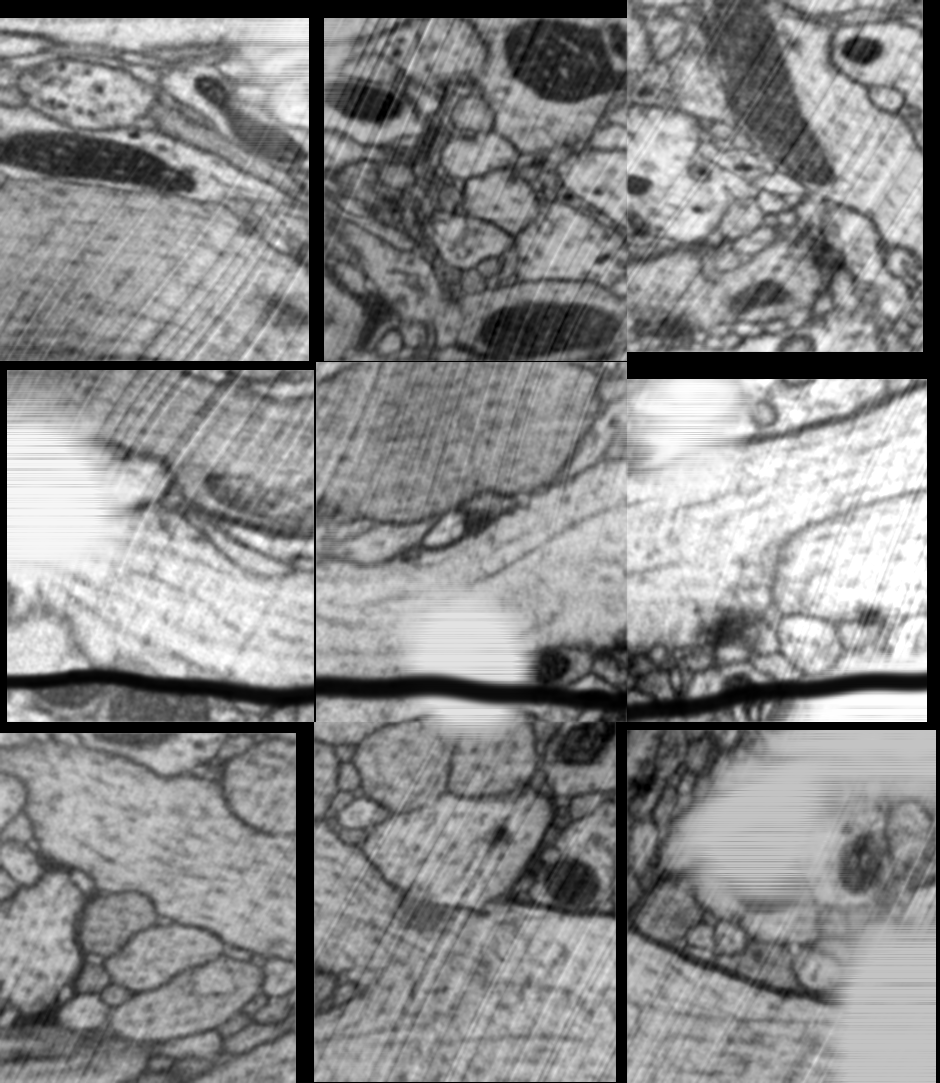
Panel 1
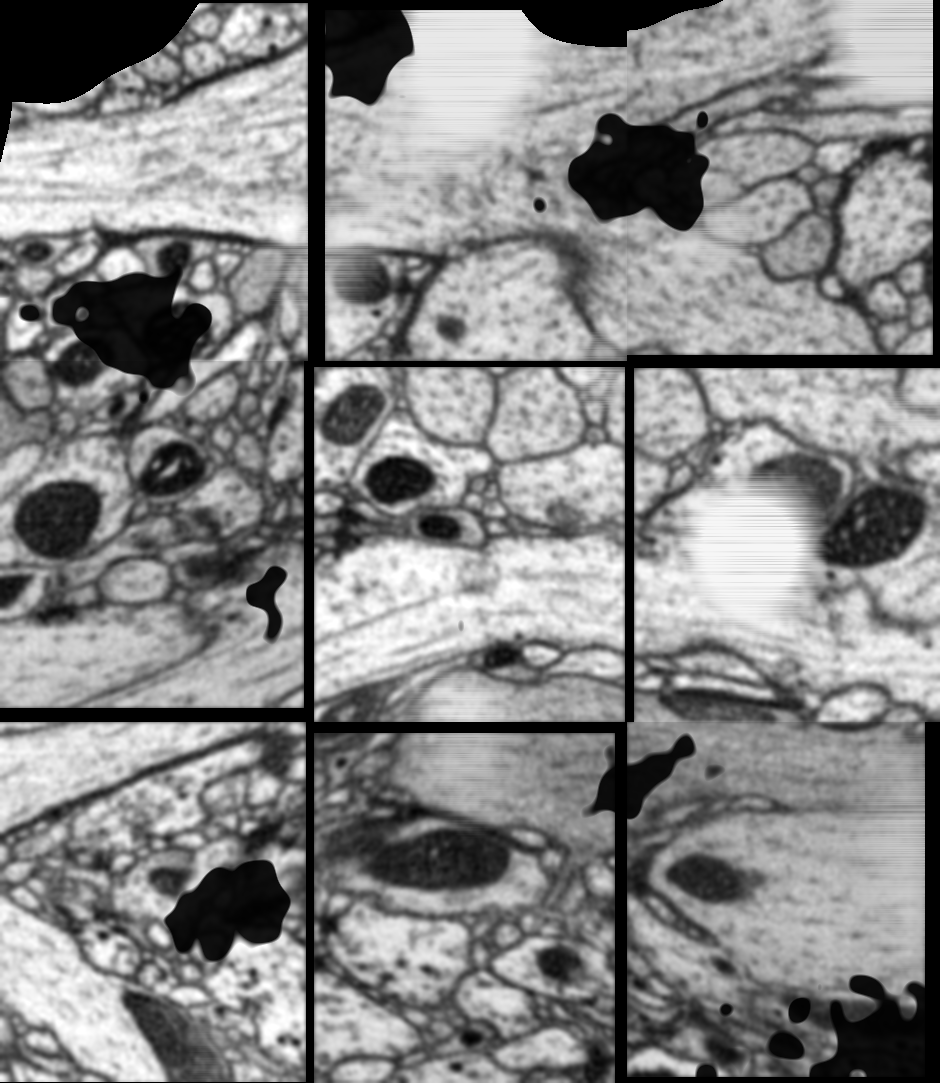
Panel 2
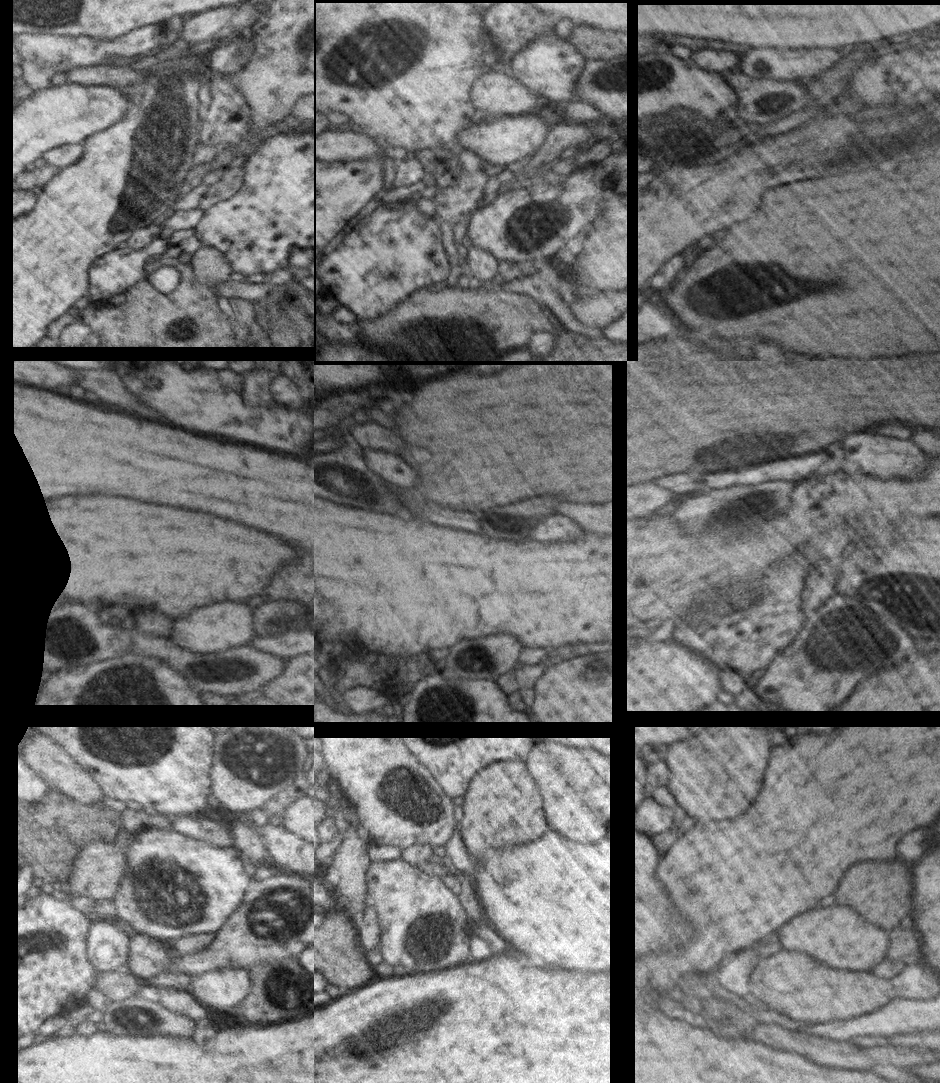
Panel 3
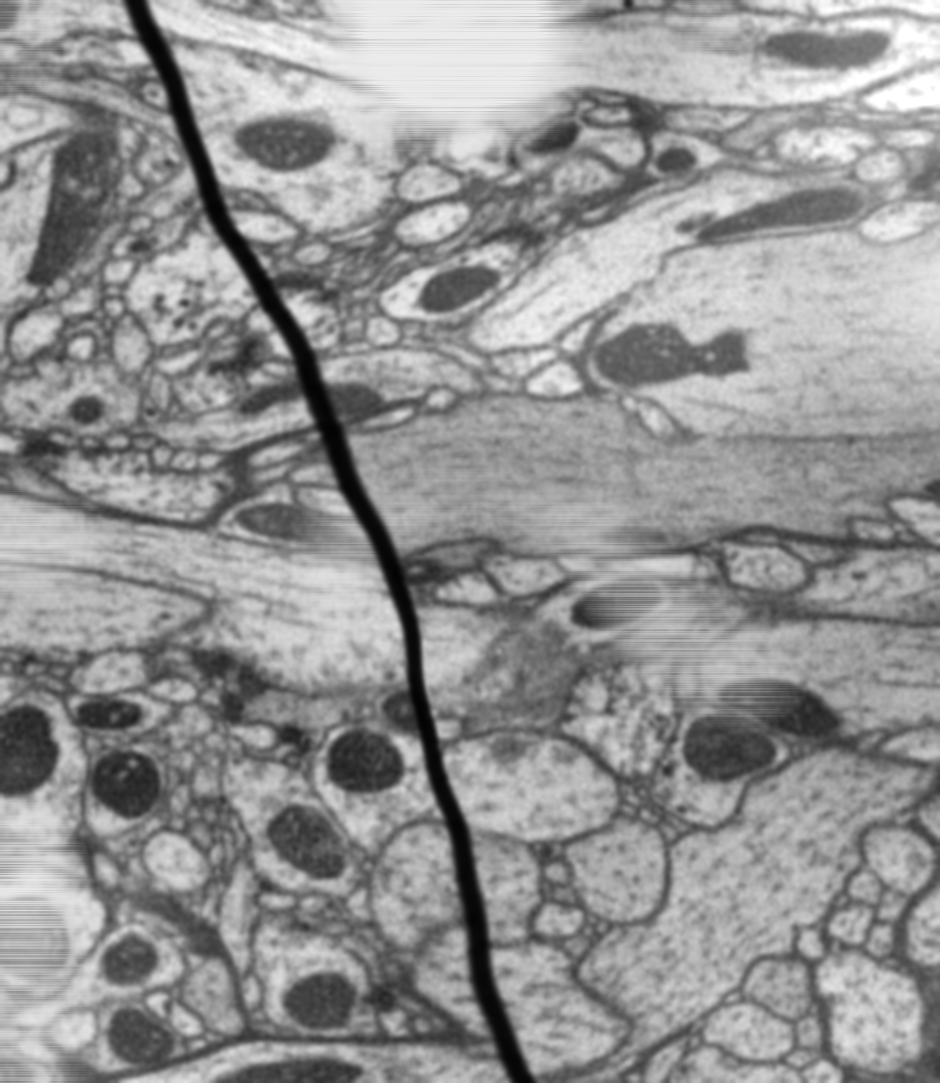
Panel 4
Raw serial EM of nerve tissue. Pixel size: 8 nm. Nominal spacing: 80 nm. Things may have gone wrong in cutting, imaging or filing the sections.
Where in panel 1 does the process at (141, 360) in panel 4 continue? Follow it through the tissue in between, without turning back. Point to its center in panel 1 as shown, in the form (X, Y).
(743, 216)

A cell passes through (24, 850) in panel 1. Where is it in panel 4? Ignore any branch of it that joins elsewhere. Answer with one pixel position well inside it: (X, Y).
(852, 924)

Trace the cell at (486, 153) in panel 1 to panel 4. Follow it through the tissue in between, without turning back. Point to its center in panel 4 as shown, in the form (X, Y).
(434, 223)

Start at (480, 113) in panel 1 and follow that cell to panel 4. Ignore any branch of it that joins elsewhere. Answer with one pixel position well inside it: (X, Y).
(420, 183)

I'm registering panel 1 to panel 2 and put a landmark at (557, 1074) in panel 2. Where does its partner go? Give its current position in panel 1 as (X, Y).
(457, 134)

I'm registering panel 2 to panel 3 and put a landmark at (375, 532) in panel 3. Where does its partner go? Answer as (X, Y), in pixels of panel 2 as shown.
(379, 655)

